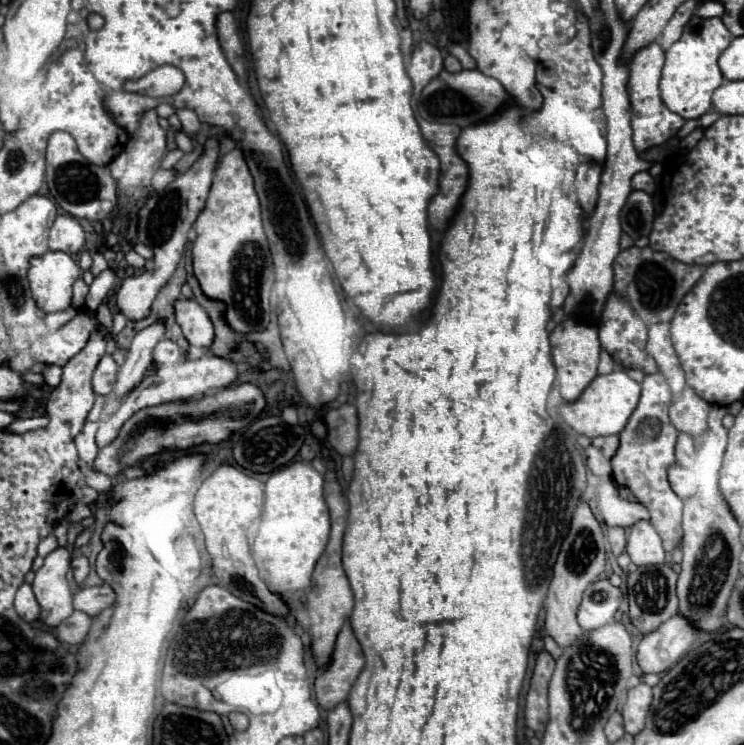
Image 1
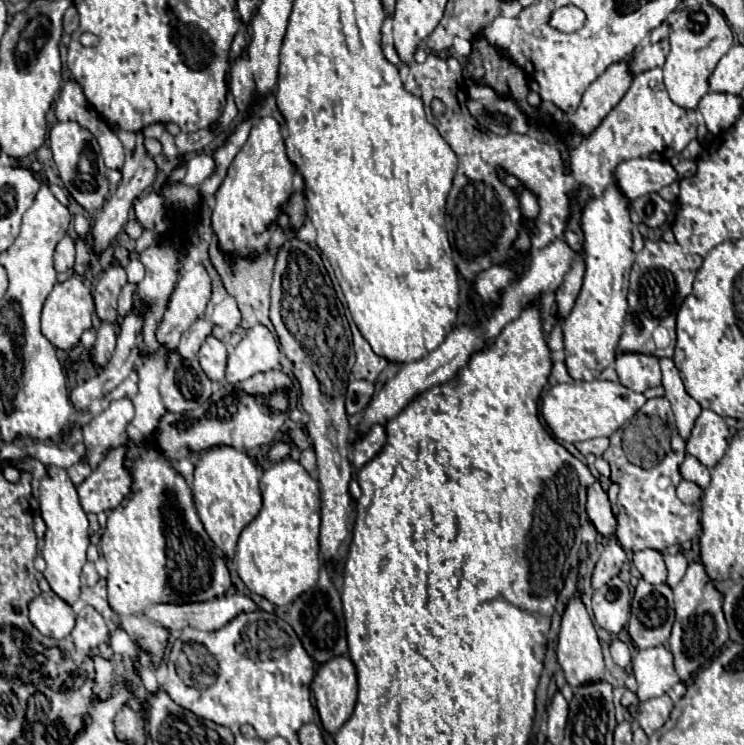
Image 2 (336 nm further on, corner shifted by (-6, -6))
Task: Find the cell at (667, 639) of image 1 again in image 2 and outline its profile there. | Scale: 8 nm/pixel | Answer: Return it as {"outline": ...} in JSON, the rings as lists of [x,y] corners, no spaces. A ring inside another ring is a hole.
{"outline":[[[662,646],[640,652],[640,656],[632,660],[632,672],[638,682],[638,704],[642,704],[648,698],[666,694],[674,684],[680,682],[672,666],[672,654],[666,652],[666,648]]]}

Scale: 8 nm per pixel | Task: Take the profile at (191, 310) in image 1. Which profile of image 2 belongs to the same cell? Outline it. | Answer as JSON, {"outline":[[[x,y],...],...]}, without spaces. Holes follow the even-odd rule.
{"outline":[[[210,336],[210,338],[204,342],[204,346],[200,348],[198,358],[200,358],[202,370],[206,372],[206,376],[208,376],[210,380],[214,380],[214,382],[222,382],[222,380],[224,380],[226,356],[228,356],[226,346],[224,346],[220,340],[216,340],[214,336]]]}

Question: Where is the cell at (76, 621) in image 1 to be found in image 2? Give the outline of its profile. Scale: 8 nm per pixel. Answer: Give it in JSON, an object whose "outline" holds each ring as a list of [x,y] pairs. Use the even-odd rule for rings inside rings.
{"outline":[[[84,606],[78,612],[76,626],[72,630],[72,640],[76,648],[84,654],[90,654],[94,648],[98,648],[102,642],[108,640],[108,624],[102,618],[100,612],[96,612],[92,606]]]}

